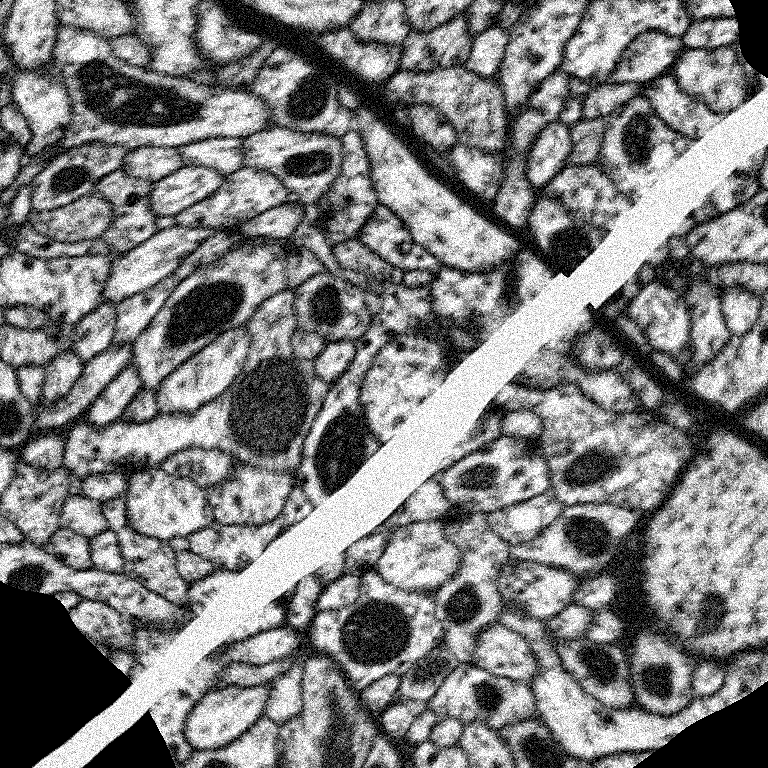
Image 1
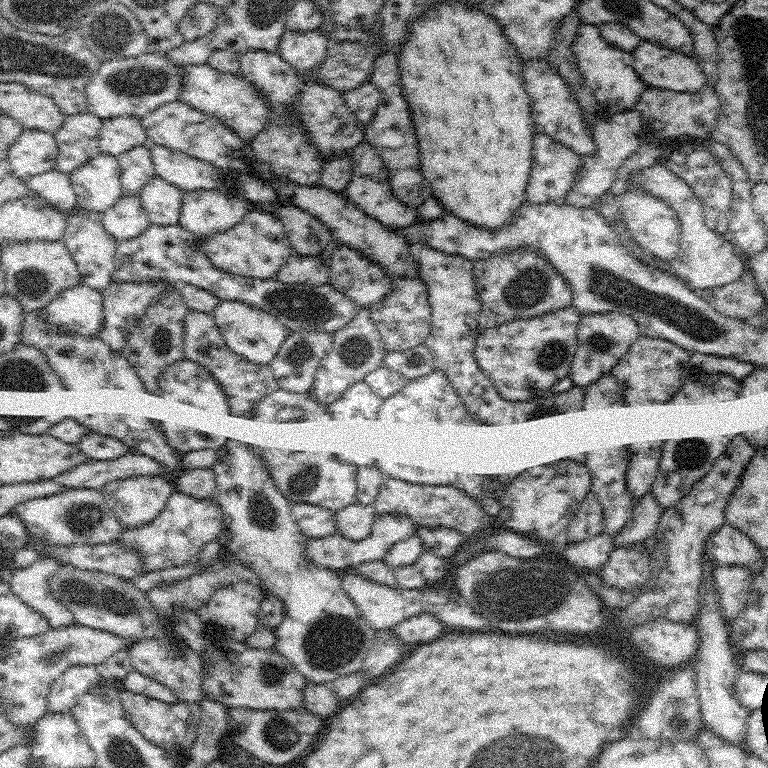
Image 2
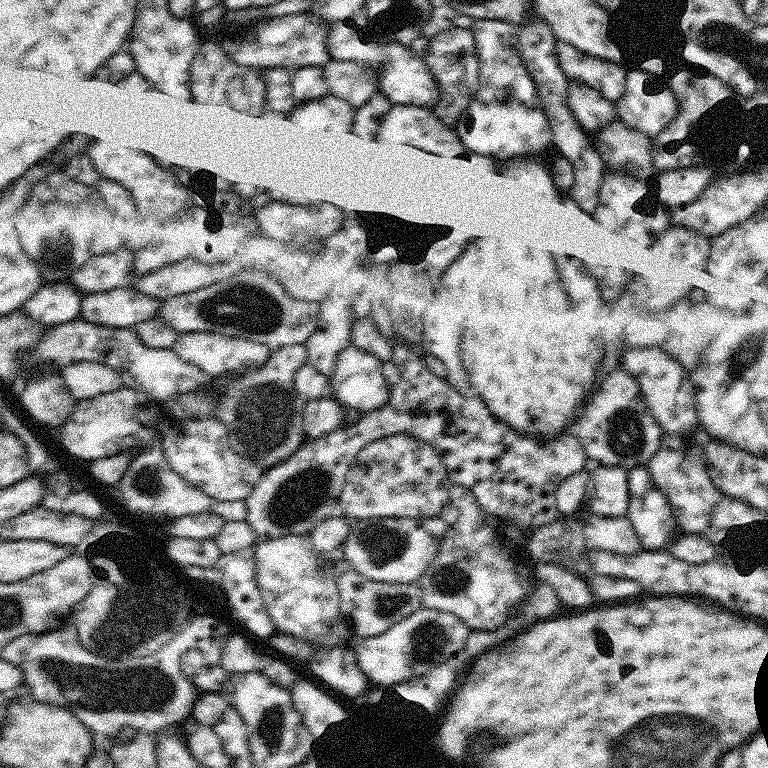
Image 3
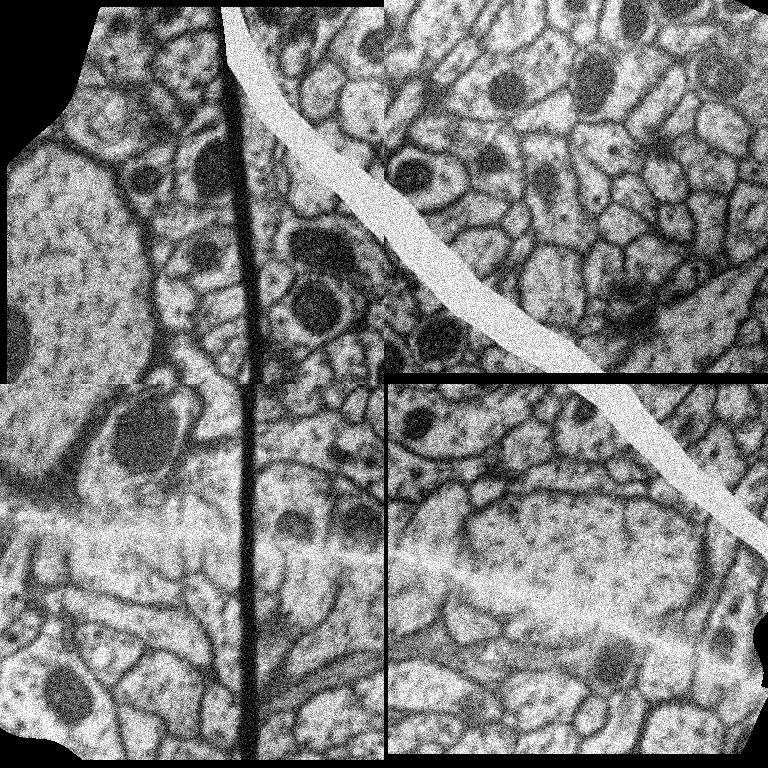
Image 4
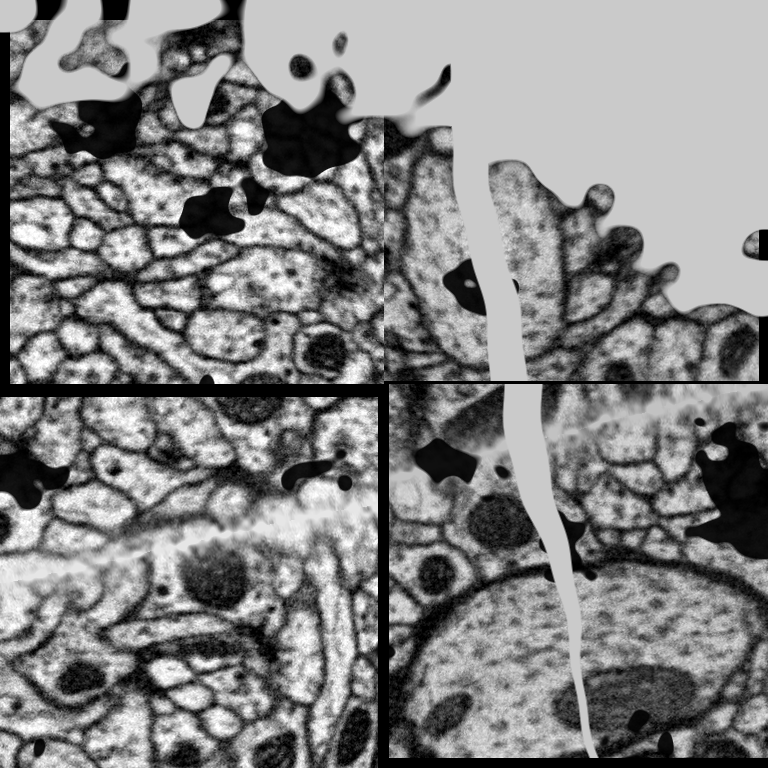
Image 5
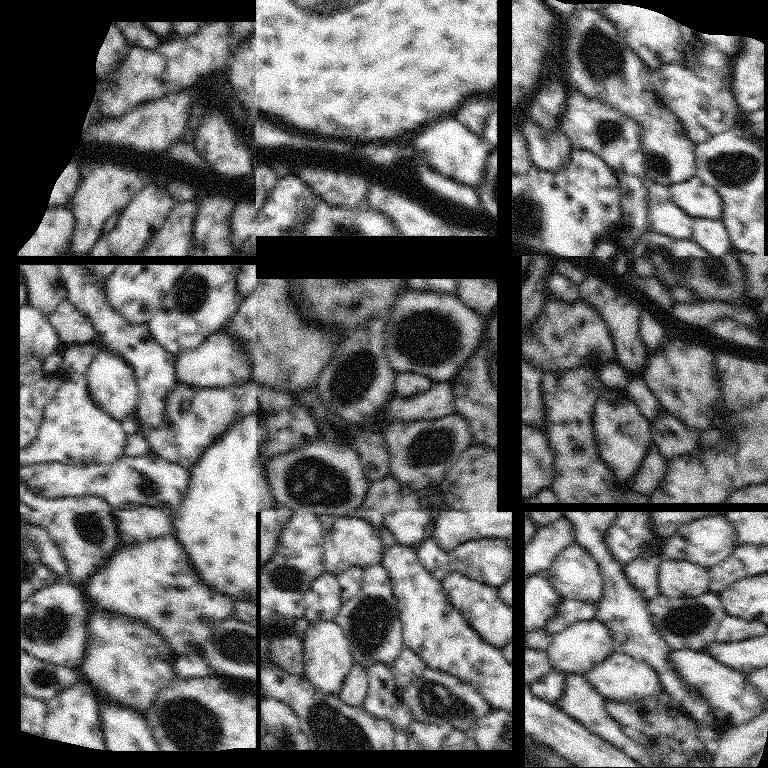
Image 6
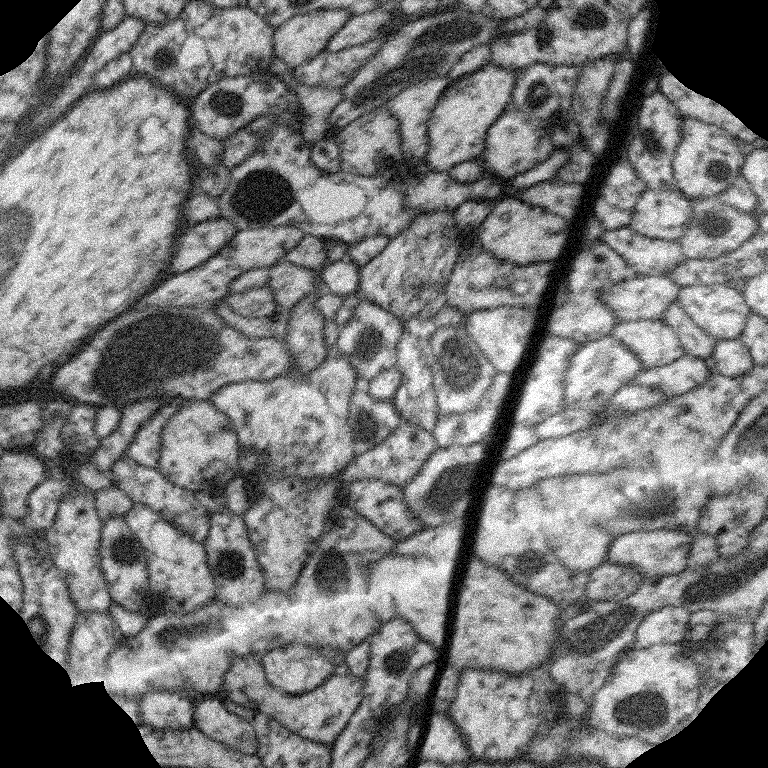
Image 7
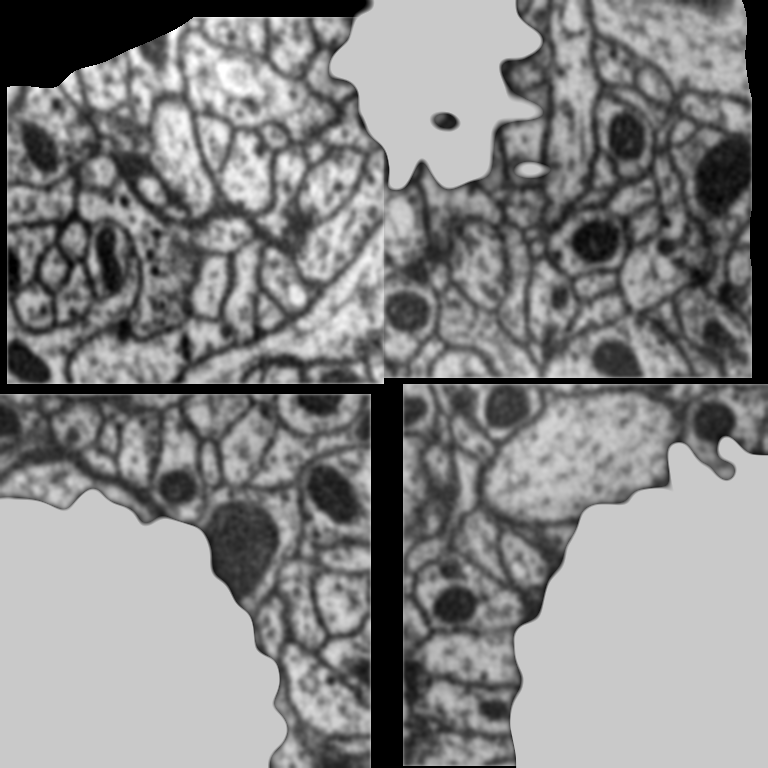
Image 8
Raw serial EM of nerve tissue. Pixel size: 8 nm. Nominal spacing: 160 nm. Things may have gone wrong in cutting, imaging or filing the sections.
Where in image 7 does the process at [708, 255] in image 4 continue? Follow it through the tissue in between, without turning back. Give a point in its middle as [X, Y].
[732, 356]

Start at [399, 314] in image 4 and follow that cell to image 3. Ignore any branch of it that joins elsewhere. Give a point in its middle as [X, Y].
[357, 380]

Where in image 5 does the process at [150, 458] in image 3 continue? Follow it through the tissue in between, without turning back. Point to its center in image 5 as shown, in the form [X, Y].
[148, 484]

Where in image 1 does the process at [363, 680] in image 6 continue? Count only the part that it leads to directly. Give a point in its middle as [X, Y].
[155, 163]

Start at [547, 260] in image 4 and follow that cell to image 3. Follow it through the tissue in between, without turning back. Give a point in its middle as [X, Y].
[118, 309]

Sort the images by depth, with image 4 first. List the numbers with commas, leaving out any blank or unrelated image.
4, 2, 7, 6, 8, 5, 1, 3

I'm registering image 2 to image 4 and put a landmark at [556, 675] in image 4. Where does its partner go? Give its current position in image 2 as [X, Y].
[588, 80]

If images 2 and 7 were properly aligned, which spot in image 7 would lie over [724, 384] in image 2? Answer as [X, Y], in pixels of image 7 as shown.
[126, 602]

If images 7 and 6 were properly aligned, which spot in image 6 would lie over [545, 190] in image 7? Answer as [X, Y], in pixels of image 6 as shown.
[661, 431]

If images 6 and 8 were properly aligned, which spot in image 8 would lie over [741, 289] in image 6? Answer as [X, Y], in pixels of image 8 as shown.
[112, 189]

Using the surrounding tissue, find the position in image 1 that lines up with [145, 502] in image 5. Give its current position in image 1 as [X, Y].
[288, 598]

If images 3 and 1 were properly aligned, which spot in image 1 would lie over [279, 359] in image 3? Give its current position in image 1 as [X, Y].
[259, 335]

